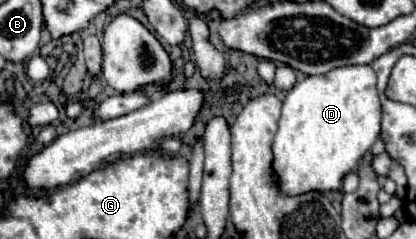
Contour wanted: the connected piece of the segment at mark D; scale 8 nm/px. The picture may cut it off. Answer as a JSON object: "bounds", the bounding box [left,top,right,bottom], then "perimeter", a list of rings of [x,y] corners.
{"bounds":[272,65,380,195],"perimeter":[[[370,65],[338,67],[324,75],[312,75],[298,81],[286,95],[278,133],[272,141],[272,175],[278,183],[280,195],[302,195],[310,191],[336,191],[342,187],[344,175],[348,175],[362,155],[374,145],[380,135],[380,99],[376,93],[376,75]]]}

